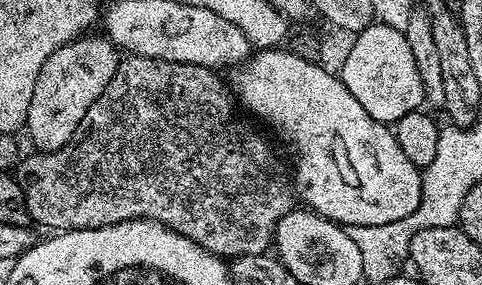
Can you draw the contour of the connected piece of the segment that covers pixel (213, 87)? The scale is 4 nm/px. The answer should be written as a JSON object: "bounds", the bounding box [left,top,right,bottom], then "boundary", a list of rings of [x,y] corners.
{"bounds":[17,54,297,257],"boundary":[[[133,54],[120,58],[119,68],[113,77],[113,81],[109,81],[105,93],[101,93],[101,97],[97,97],[97,101],[93,101],[89,113],[85,113],[85,117],[81,121],[79,132],[75,134],[75,138],[56,151],[31,153],[28,159],[26,156],[18,164],[17,178],[19,184],[23,186],[25,203],[29,205],[31,223],[35,225],[40,223],[43,227],[52,227],[50,230],[58,233],[60,231],[80,231],[81,229],[108,227],[109,225],[117,225],[134,219],[152,219],[154,223],[160,223],[171,231],[189,237],[191,241],[201,245],[206,251],[212,251],[220,257],[264,254],[272,246],[277,221],[281,221],[281,217],[285,217],[285,213],[293,210],[297,203],[297,195],[293,190],[292,180],[290,178],[287,180],[283,176],[283,171],[279,168],[279,163],[275,160],[270,145],[259,136],[257,128],[250,127],[245,120],[239,119],[238,113],[235,112],[237,103],[232,92],[228,88],[227,92],[219,84],[219,79],[215,75],[218,74],[210,67],[198,67],[188,63],[161,61],[153,57],[141,57]]]}

